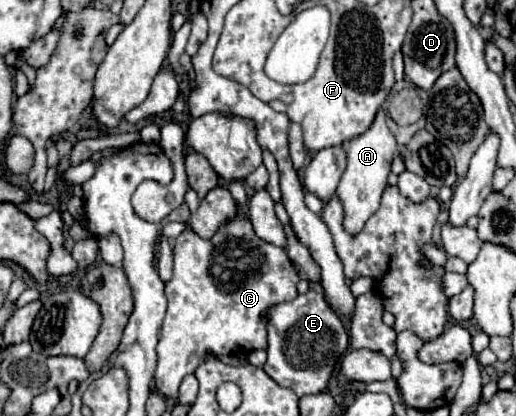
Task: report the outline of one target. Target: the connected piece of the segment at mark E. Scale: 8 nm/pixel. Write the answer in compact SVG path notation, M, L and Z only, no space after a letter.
M309 290L305 294L299 294L295 300L283 302L281 306L275 306L273 310L269 310L267 334L269 334L269 346L267 346L265 372L279 386L293 390L299 398L325 390L325 386L329 382L329 376L331 376L339 356L349 346L349 334L347 334L347 328L345 328L343 320L329 308L329 304L325 302L325 298L323 298L323 294L319 290Z

